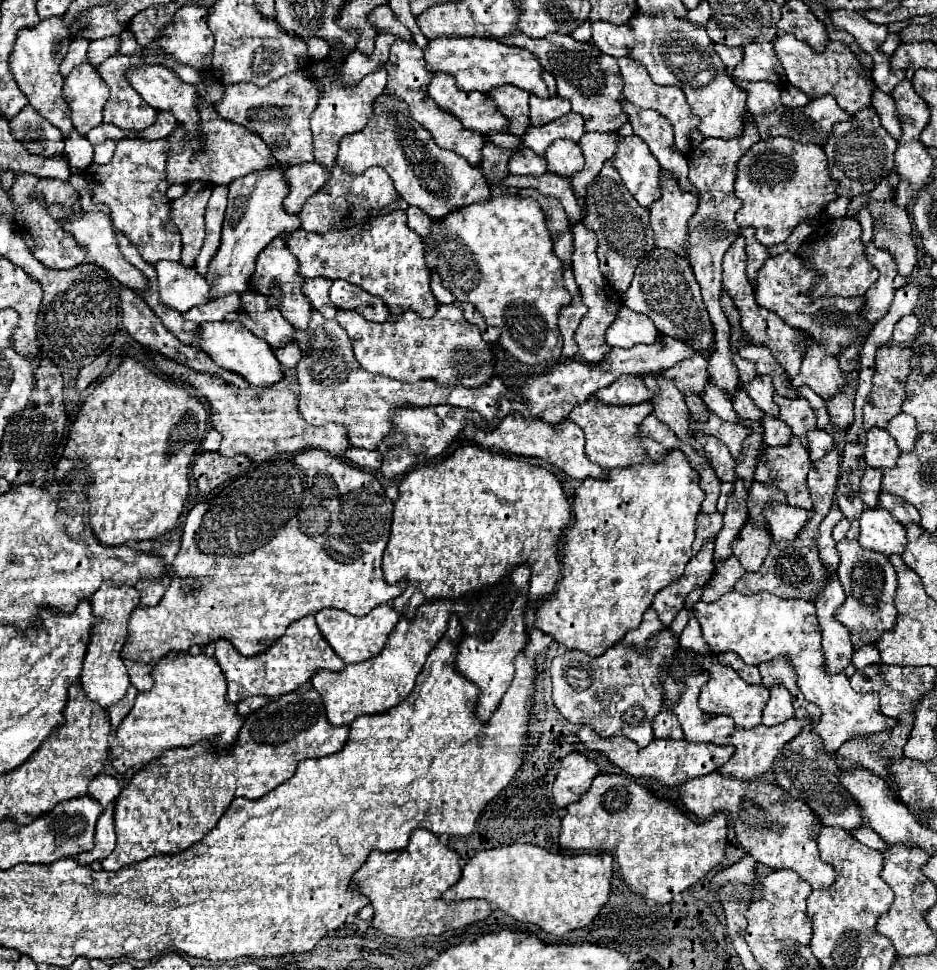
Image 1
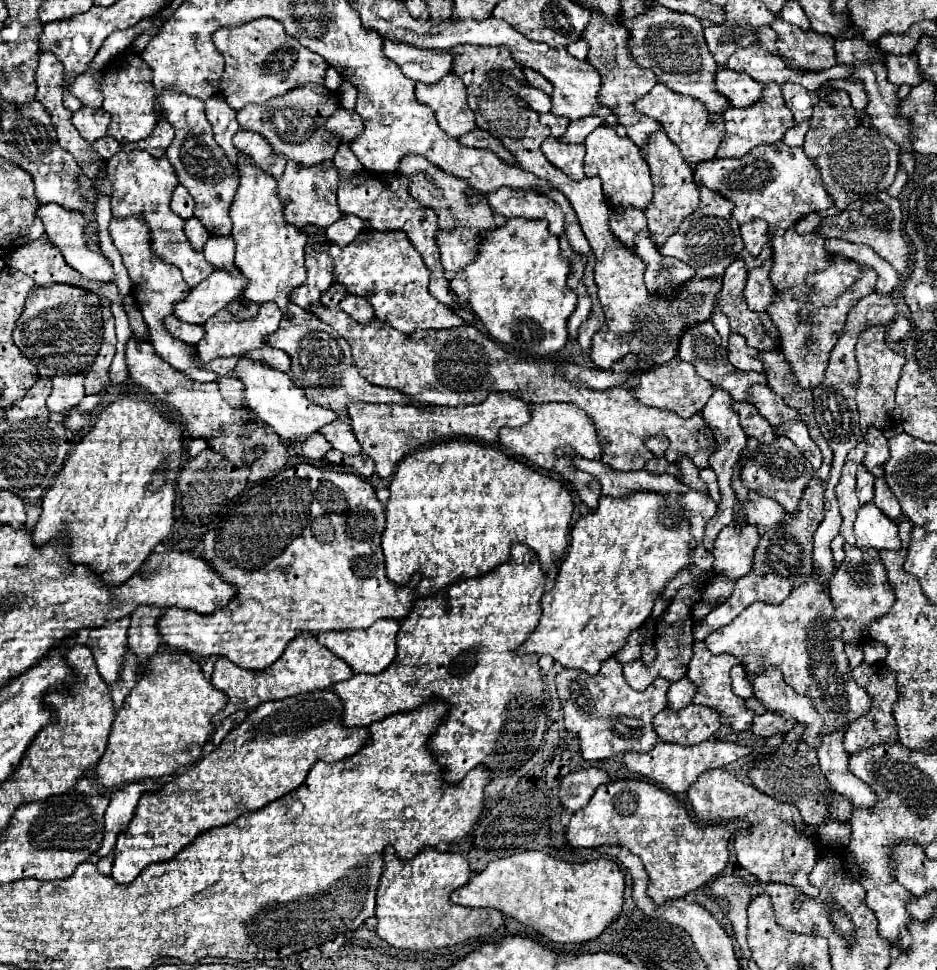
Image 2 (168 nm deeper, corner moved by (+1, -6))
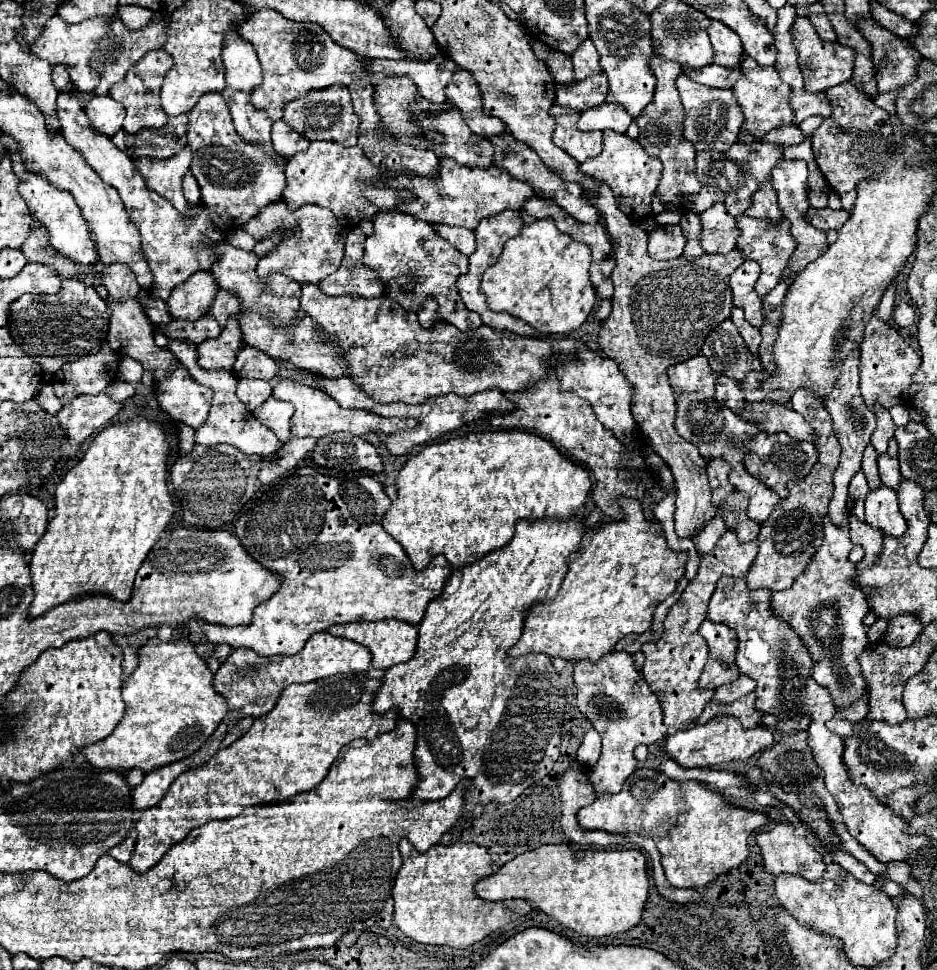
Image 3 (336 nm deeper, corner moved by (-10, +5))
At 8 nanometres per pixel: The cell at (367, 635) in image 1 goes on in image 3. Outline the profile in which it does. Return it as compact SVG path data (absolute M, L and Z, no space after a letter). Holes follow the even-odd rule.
M384 619L384 621L360 621L360 623L346 623L346 625L332 625L328 629L330 635L336 637L344 637L350 641L356 641L364 647L368 647L368 651L372 653L372 667L374 669L390 669L398 663L406 663L414 657L416 653L416 641L418 641L418 627L408 625L404 621L396 621L396 619Z

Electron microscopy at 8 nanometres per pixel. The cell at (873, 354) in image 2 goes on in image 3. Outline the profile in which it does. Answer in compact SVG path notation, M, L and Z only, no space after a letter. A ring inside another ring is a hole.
M876 315L866 325L864 343L860 347L860 395L868 409L874 403L890 409L894 405L904 405L908 401L908 387L912 385L912 375L920 365L918 353L898 335L894 327L878 319Z

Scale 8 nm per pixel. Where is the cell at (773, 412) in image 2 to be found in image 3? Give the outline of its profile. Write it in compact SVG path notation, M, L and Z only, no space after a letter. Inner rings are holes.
M752 371L744 377L744 381L740 381L740 387L744 391L744 399L746 401L774 401L774 403L788 403L790 397L788 393L778 393L778 391L768 391L768 389L762 389L760 381L754 381L754 379L766 379L768 373L766 371Z

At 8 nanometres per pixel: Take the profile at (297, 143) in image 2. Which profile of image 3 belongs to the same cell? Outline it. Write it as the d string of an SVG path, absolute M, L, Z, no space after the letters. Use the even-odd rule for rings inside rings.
M334 85L332 89L322 89L316 93L308 93L308 97L300 97L284 107L284 121L300 131L310 141L336 141L340 145L354 147L358 139L358 115L352 109L352 99L346 87Z

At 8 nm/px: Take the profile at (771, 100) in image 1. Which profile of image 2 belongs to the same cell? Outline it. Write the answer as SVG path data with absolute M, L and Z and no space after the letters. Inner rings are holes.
M729 68L717 70L717 90L727 96L735 108L747 108L759 102L763 88L763 82L757 82L743 72L733 72Z

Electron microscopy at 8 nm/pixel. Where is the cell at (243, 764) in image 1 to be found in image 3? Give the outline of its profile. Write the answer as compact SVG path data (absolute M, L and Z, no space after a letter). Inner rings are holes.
M362 671L284 689L272 713L254 719L244 737L220 749L206 765L182 773L170 785L164 799L142 813L136 821L138 837L130 867L134 871L152 869L172 845L180 843L194 827L212 819L230 819L240 815L246 807L280 803L298 793L312 791L312 787L326 777L334 757L344 745L360 737L378 737L396 727L400 719L398 709L372 713L372 701L380 683L378 677L370 677L368 671Z

